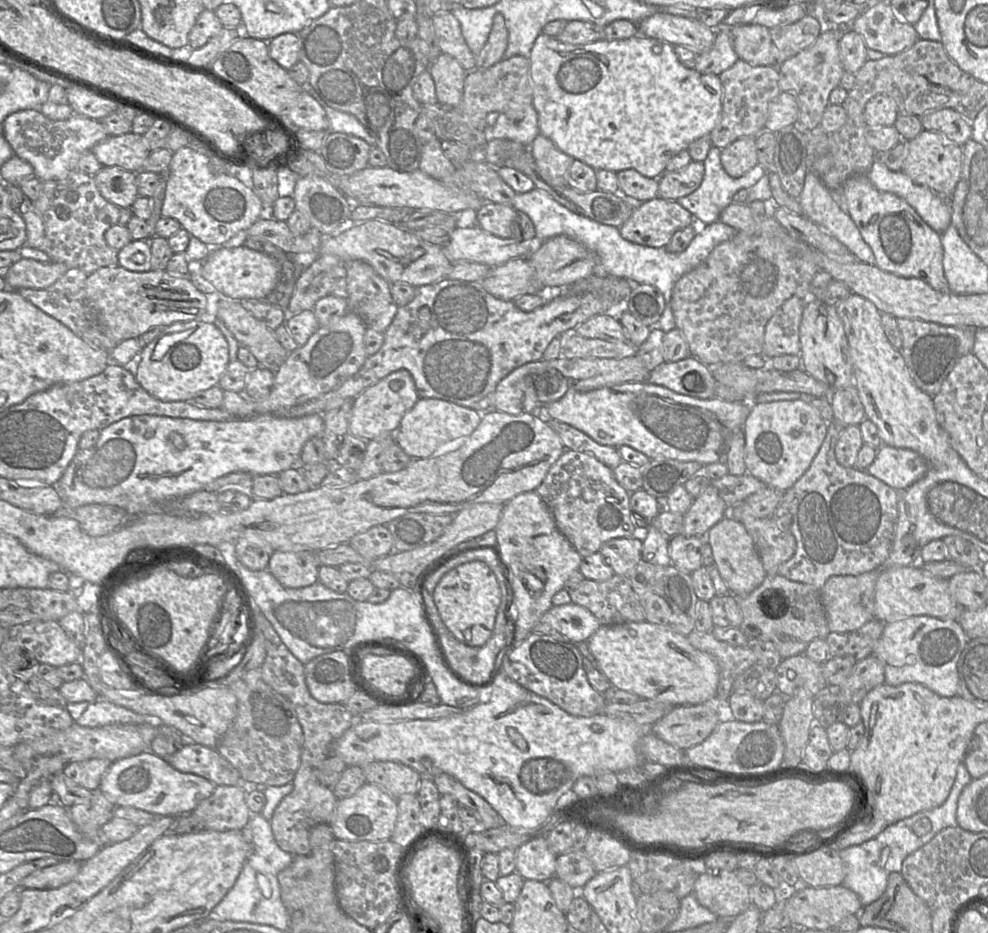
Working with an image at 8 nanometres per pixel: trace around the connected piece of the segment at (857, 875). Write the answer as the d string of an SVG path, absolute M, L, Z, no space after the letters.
M963 762L957 767L956 778L946 801L936 808L918 812L886 827L876 837L860 845L840 850L839 854L846 868L843 886L854 891L864 906L871 904L885 892L887 880L892 872L900 872L904 859L930 842L937 833L947 827L958 826L957 805L963 788L972 778Z

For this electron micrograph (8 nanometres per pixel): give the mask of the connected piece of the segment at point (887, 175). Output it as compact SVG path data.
M878 157L866 175L878 190L905 200L937 233L942 234L952 224L951 206L947 198L914 183L902 171L889 170Z

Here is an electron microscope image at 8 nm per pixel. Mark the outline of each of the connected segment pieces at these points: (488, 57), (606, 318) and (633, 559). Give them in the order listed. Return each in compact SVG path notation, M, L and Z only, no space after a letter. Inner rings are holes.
M496 14L488 40L476 56L474 70L485 70L503 59L508 45L508 30L502 14Z
M599 314L581 323L574 333L591 339L602 339L611 343L631 344L620 322L607 314Z
M613 538L603 543L599 552L614 573L624 575L642 561L643 542L636 538Z

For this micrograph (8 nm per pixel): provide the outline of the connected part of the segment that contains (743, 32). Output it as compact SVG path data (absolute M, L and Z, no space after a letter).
M736 25L730 29L733 48L739 59L752 66L776 66L776 49L768 28Z

